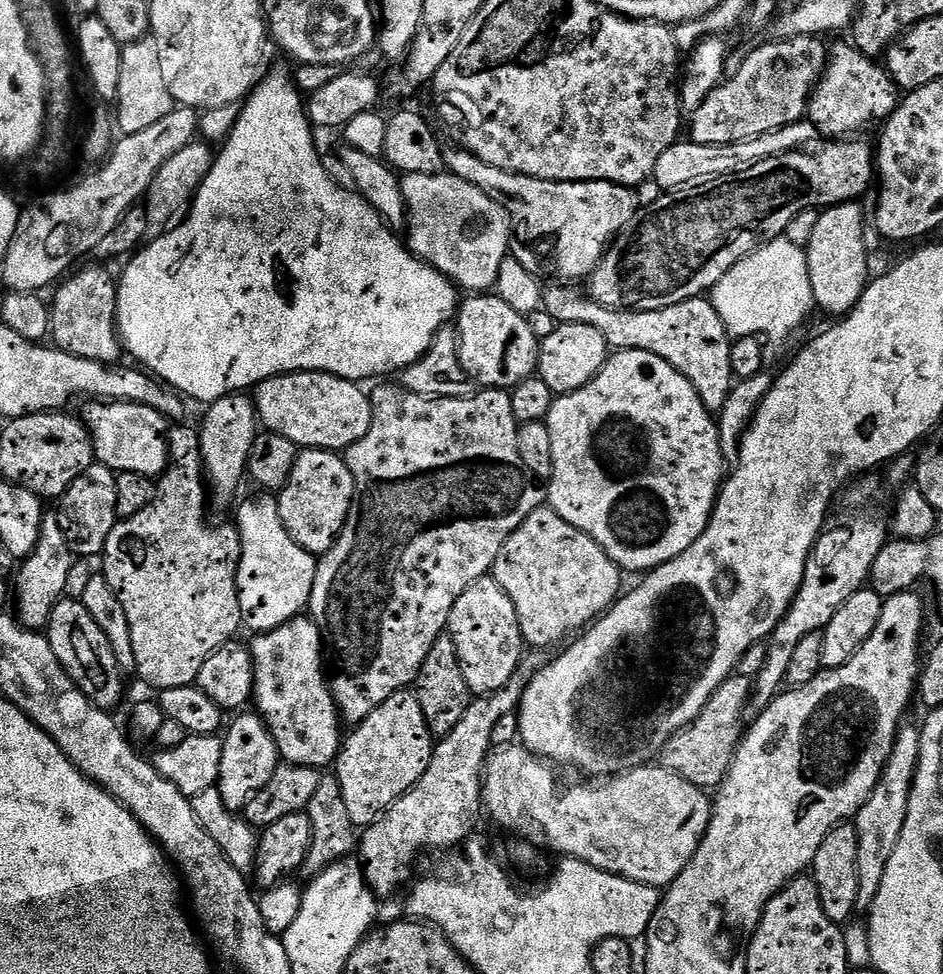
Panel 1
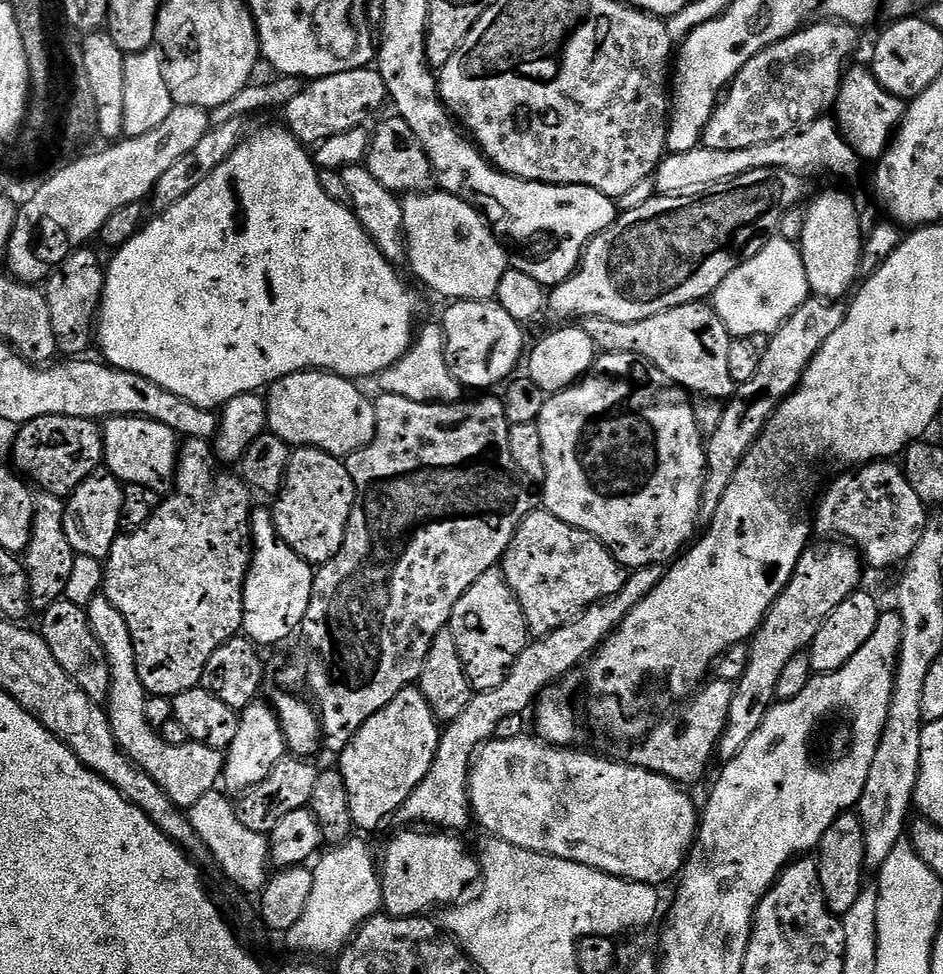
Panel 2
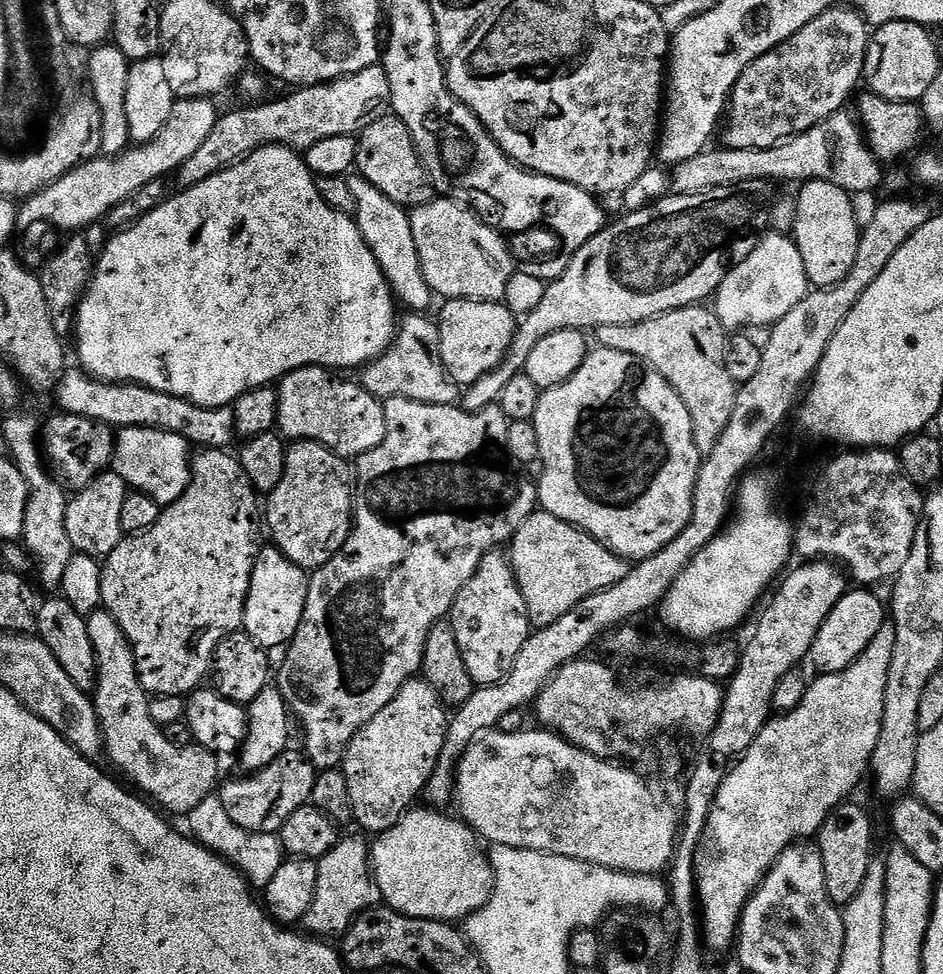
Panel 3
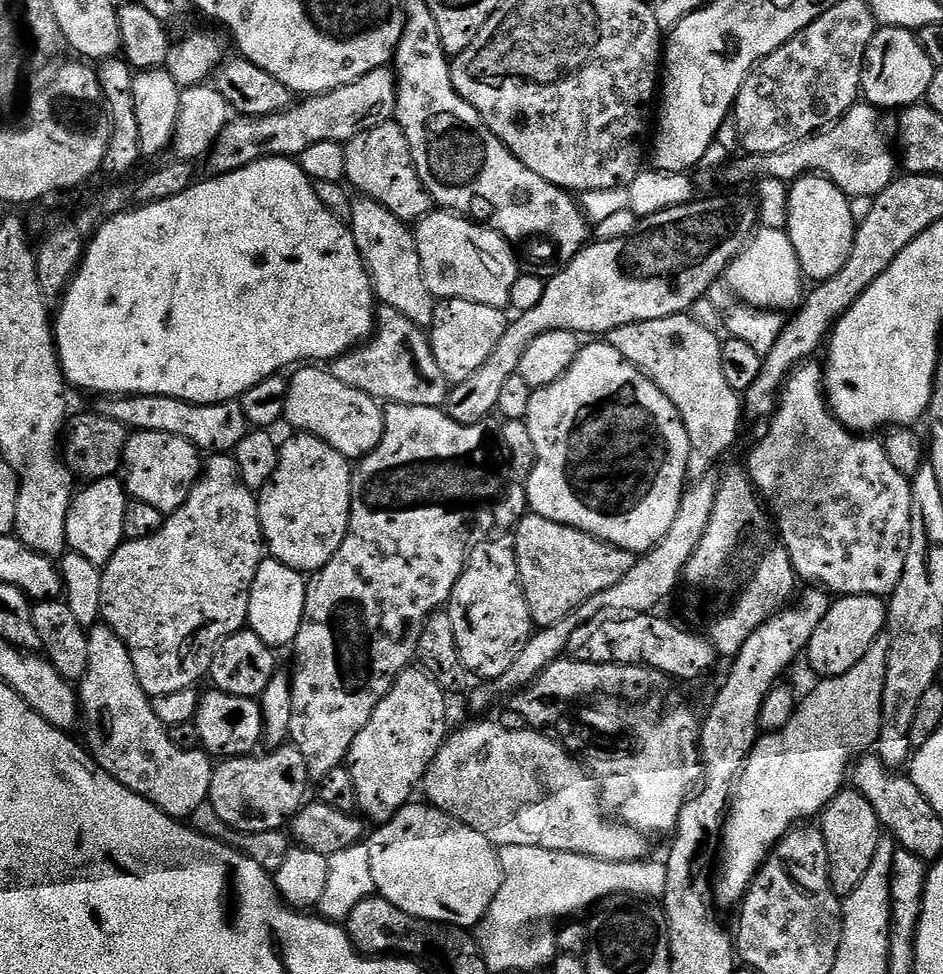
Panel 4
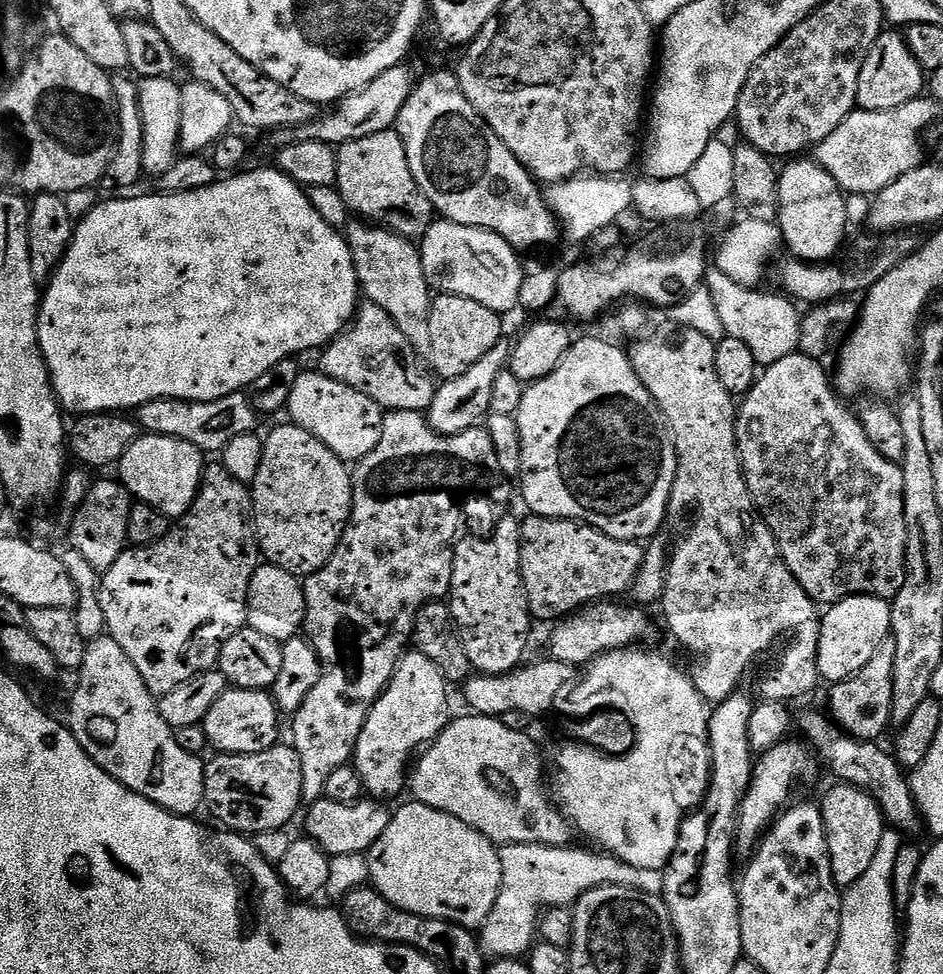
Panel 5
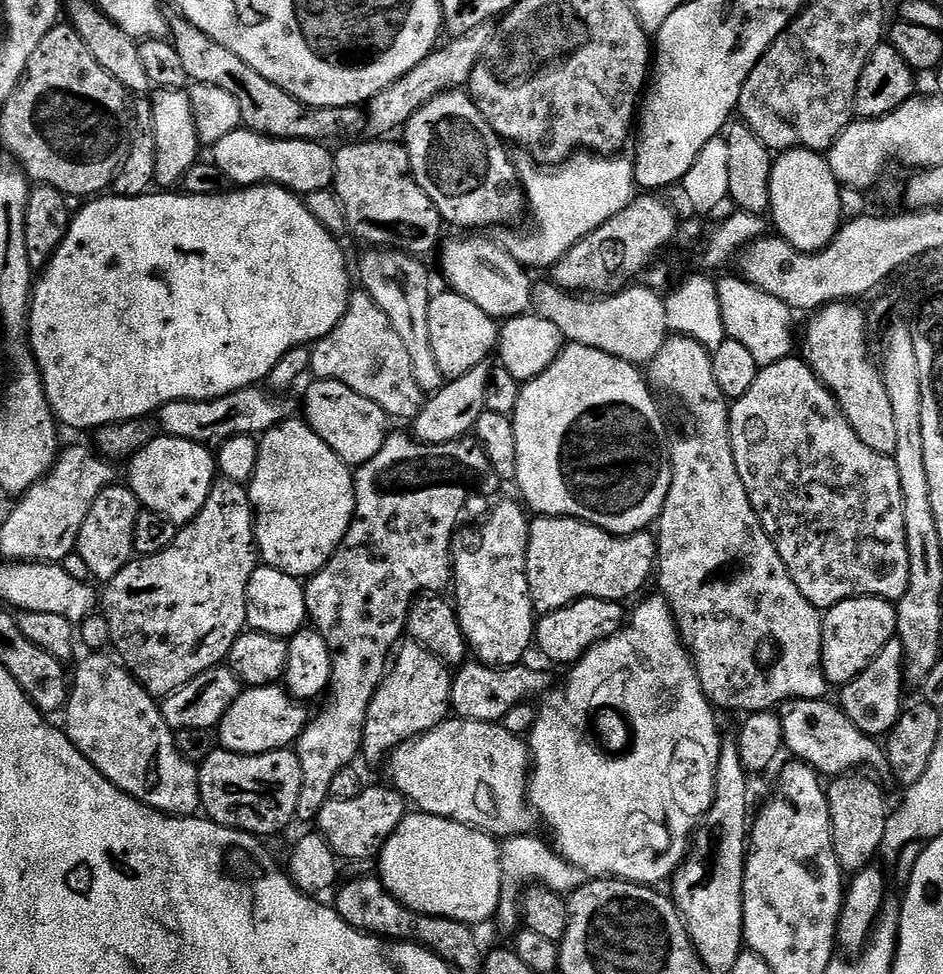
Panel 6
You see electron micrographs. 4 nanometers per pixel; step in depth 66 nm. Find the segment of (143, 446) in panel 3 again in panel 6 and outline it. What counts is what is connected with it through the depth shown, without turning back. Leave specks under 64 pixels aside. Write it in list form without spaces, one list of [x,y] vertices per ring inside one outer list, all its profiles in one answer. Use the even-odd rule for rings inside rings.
[[[163,434],[157,435],[156,440],[150,442],[150,446],[146,446],[141,452],[131,457],[129,464],[132,465],[128,468],[127,487],[131,488],[132,493],[140,499],[144,508],[170,518],[170,522],[174,522],[177,526],[191,522],[198,514],[198,510],[206,506],[206,498],[210,498],[210,490],[218,479],[215,455],[205,445]]]

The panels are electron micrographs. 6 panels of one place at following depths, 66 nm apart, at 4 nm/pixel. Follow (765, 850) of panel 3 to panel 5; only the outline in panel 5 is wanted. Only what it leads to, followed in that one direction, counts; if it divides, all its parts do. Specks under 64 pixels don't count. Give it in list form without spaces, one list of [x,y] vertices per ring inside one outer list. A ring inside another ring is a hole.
[[[889,638],[878,646],[874,658],[858,670],[849,680],[843,680],[841,684],[831,685],[832,708],[830,716],[833,721],[847,735],[855,736],[858,740],[879,741],[880,735],[890,728],[892,719],[892,694],[894,692],[894,642]],[[786,739],[755,761],[752,769],[752,784],[749,785],[748,793],[744,795],[744,800],[740,804],[736,830],[736,848],[744,851],[745,854],[751,853],[757,847],[762,833],[789,803],[788,795],[792,792],[792,783],[802,779],[804,768],[810,767],[812,760],[814,761],[813,753],[799,739],[797,740]]]

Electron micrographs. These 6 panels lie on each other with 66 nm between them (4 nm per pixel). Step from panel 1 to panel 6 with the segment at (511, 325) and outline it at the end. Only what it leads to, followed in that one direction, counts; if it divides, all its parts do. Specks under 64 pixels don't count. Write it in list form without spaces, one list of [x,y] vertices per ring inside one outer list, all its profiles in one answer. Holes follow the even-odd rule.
[[[451,290],[443,291],[437,291],[430,302],[430,346],[445,381],[450,381],[470,374],[470,370],[489,359],[491,352],[493,355],[497,351],[501,325],[496,317],[474,306],[470,298],[462,298]]]

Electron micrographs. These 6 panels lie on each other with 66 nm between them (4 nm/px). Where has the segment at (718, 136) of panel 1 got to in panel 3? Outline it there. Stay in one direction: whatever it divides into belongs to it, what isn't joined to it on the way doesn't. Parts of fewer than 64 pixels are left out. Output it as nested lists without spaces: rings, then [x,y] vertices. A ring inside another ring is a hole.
[[[837,6],[818,14],[798,34],[759,56],[740,75],[732,91],[728,125],[726,120],[722,128],[723,147],[773,148],[841,111],[852,91],[861,87],[869,35],[870,27],[860,12],[853,7]]]

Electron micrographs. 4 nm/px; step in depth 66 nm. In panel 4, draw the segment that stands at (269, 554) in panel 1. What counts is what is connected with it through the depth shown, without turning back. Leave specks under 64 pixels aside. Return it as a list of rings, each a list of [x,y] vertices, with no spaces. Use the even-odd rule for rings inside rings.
[[[266,558],[258,566],[258,574],[254,578],[248,603],[247,627],[273,650],[281,650],[280,648],[286,647],[287,644],[289,647],[302,626],[307,597],[308,580],[305,573],[296,572],[282,562]]]

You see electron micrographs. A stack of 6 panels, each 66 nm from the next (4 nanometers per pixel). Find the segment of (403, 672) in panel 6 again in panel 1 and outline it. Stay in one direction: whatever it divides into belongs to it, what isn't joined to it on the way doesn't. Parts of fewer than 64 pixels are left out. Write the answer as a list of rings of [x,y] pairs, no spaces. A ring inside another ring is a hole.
[[[405,690],[394,693],[382,706],[375,708],[373,712],[355,725],[352,732],[343,737],[340,752],[334,761],[334,775],[342,786],[342,798],[346,798],[346,811],[357,829],[363,830],[369,824],[380,819],[398,798],[402,798],[426,774],[426,766],[432,761],[432,749],[434,737],[431,730],[426,726],[426,718],[422,714],[422,706],[418,706],[418,698],[415,691]]]

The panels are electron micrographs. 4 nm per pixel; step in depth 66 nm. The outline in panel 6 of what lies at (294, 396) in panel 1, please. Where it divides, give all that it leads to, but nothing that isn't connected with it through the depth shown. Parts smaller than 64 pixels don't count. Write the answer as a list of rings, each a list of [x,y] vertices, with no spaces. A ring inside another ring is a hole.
[[[313,379],[311,383],[312,385],[304,392],[302,416],[314,430],[314,434],[318,434],[318,438],[322,438],[322,442],[326,442],[326,446],[330,446],[330,450],[334,450],[345,464],[359,466],[370,462],[370,458],[374,458],[374,454],[382,450],[390,431],[390,417],[382,410],[382,406],[374,406],[370,398],[362,398],[362,394],[350,390],[350,386],[342,386],[342,382]]]

